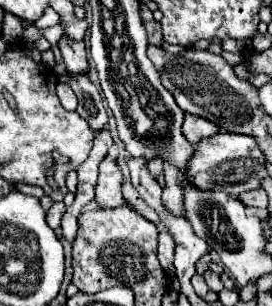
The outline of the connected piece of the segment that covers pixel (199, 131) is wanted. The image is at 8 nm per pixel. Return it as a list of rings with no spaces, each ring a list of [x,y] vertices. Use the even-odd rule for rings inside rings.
[[[186,114],[182,130],[184,130],[184,136],[194,144],[198,144],[202,138],[208,138],[208,136],[214,136],[220,132],[220,128],[214,126],[214,122],[206,120],[206,118],[198,118],[194,114]]]

